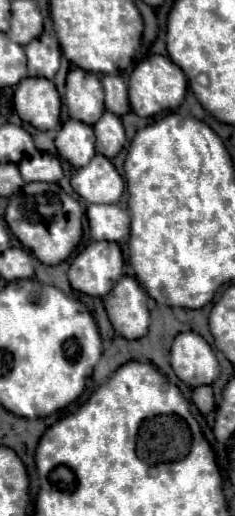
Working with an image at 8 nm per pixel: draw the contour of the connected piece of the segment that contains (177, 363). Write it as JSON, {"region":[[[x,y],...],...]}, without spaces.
{"region":[[[195,332],[177,334],[171,346],[171,366],[179,380],[191,388],[213,384],[219,376],[219,362],[211,346]]]}

